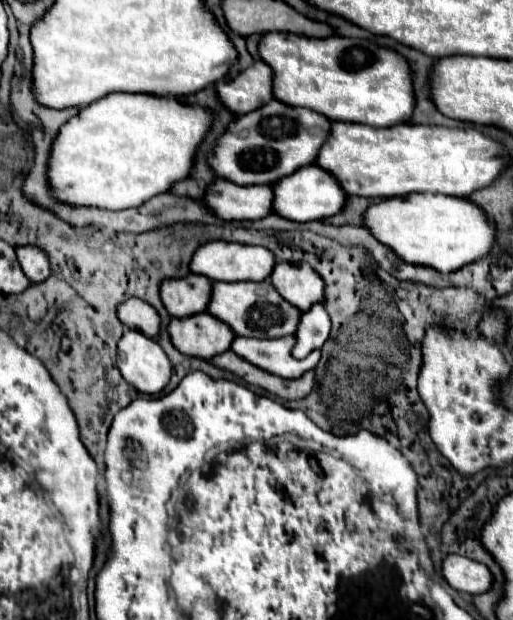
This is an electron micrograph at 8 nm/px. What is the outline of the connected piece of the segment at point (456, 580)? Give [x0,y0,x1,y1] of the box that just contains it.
[443,555,493,595]

